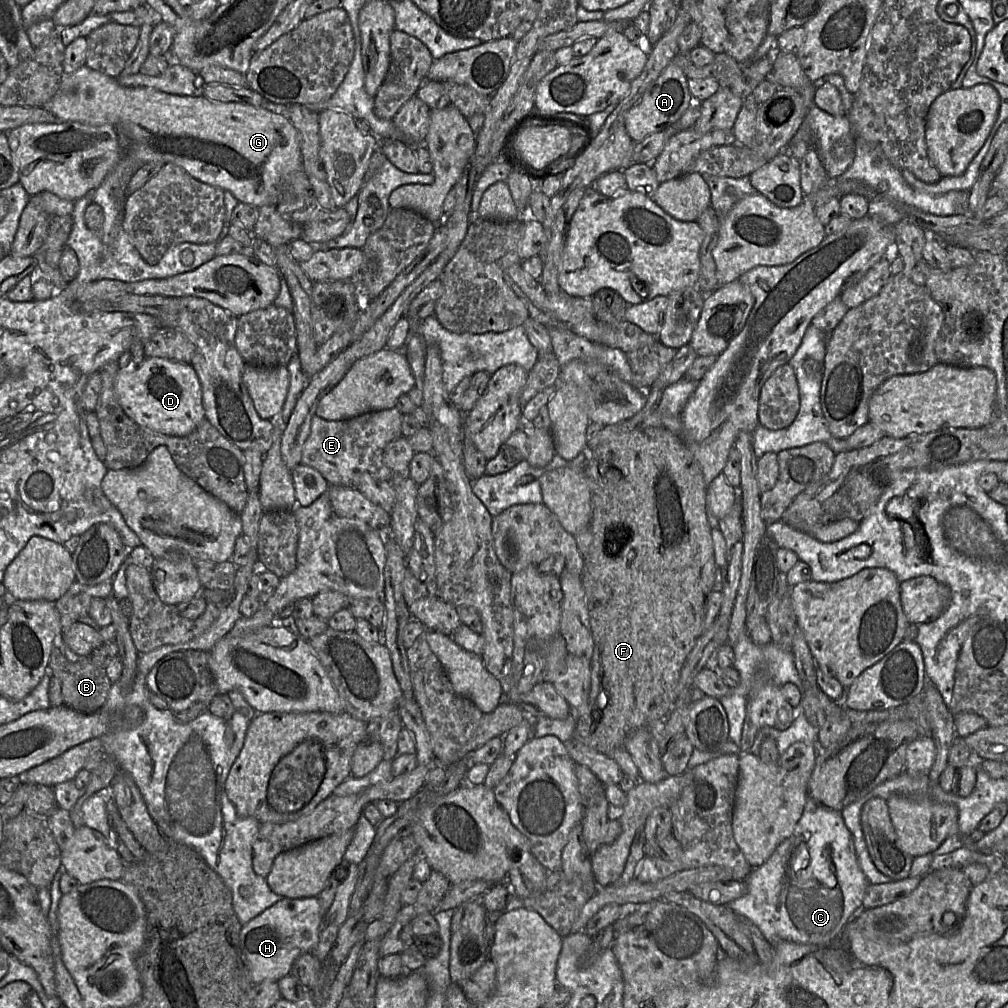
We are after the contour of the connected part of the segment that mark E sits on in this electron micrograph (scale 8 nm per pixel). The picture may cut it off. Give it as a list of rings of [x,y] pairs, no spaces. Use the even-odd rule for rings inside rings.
[[[397,407],[368,412],[351,419],[339,421],[328,421],[314,415],[309,436],[302,450],[301,462],[319,471],[332,486],[353,487],[355,475],[362,472],[368,472],[379,480],[391,481],[394,472],[383,462],[383,454],[390,442],[403,435],[401,418],[402,414]]]

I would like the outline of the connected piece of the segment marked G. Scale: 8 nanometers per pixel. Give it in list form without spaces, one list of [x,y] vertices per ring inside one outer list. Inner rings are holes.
[[[83,66],[72,74],[63,75],[61,85],[45,109],[62,121],[113,125],[131,140],[141,165],[149,162],[175,164],[196,180],[230,191],[240,203],[256,208],[276,204],[288,179],[304,170],[297,129],[287,117],[264,107],[214,101],[203,95],[179,96],[153,88],[125,87],[117,78]]]

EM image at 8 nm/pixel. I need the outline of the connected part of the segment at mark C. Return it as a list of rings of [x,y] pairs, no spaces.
[[[808,797],[793,833],[744,880],[747,892],[727,904],[743,919],[755,924],[771,943],[789,941],[829,945],[862,906],[870,884],[861,870],[852,835],[841,811],[827,809]]]

